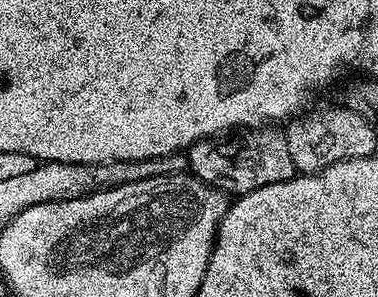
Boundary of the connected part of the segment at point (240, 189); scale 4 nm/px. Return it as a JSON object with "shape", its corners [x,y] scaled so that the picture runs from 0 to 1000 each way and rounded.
{"shape":[[[656,431],[622,458],[540,465],[532,478],[519,478],[497,495],[492,529],[497,529],[495,569],[505,582],[534,603],[545,620],[563,626],[566,636],[585,640],[587,650],[606,660],[659,653],[683,633],[704,633],[704,620],[754,613],[786,596],[788,586],[778,566],[778,539],[767,539],[754,441],[741,431]]]}

